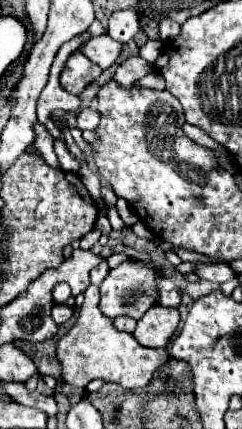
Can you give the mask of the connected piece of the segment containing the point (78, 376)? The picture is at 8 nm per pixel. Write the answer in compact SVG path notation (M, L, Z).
M90 285L84 291L84 303L80 307L80 315L76 325L58 341L58 359L62 363L66 383L84 389L92 379L104 379L122 385L124 389L146 387L154 373L162 369L168 361L166 349L150 349L142 347L130 333L122 333L112 325L112 319L102 315L98 309L100 289Z

